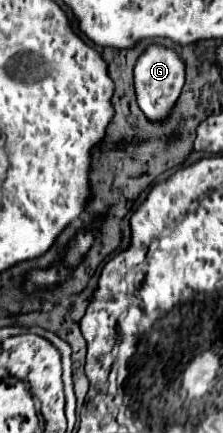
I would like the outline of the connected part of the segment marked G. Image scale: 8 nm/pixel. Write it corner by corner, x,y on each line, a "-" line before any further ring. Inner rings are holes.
149,47
135,65
135,91
137,91
137,103
141,111
151,119
157,121
165,115
169,115
173,103
177,101
181,87
185,83
185,65
179,59
179,55
173,49
165,47

